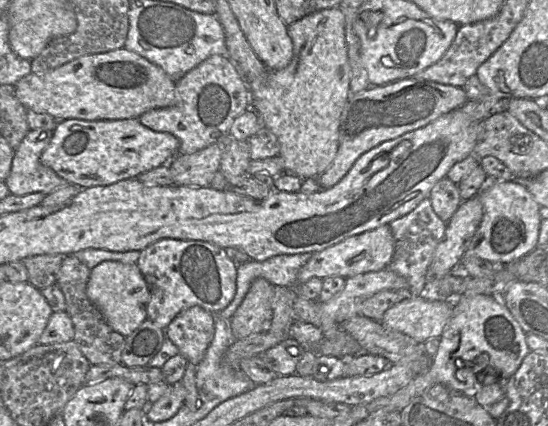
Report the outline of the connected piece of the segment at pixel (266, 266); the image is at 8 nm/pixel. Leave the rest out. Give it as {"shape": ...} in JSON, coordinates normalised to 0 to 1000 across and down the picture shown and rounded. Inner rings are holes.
{"shape":[[[538,596],[538,599],[505,599],[484,613],[464,613],[451,610],[449,615],[436,617],[432,622],[432,650],[431,650],[431,685],[425,704],[420,714],[401,730],[394,742],[400,742],[414,754],[425,744],[432,723],[443,709],[458,664],[467,653],[482,653],[491,664],[495,664],[502,674],[540,674],[542,667],[542,648],[547,631],[557,622],[557,617],[566,608],[569,596]]]}

